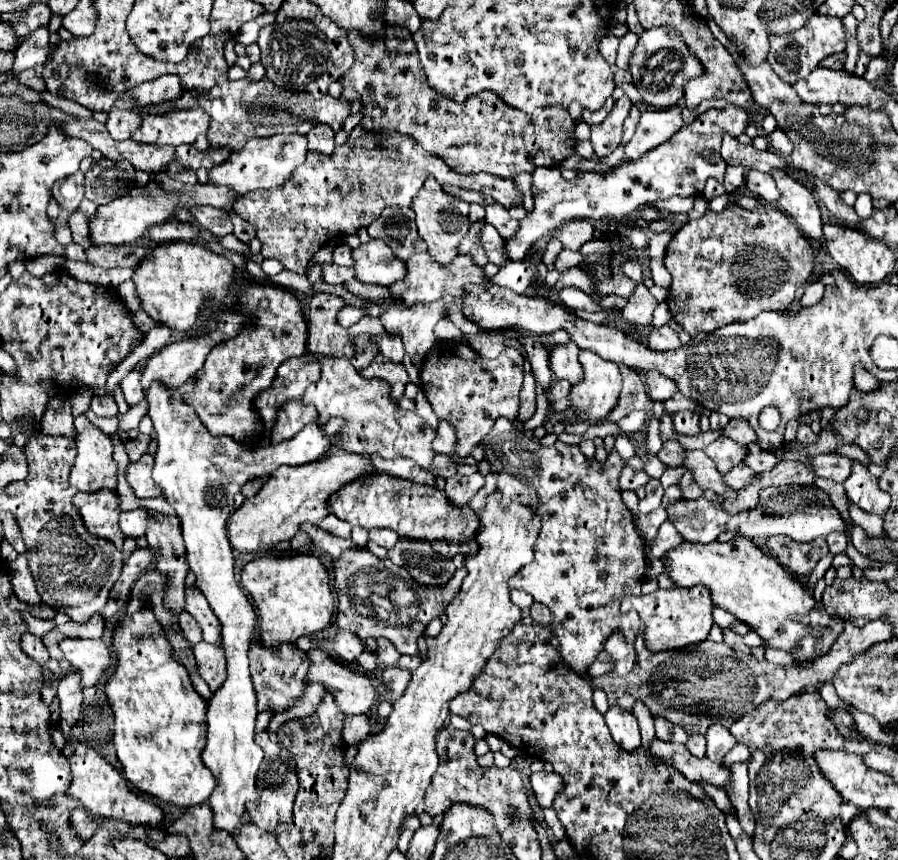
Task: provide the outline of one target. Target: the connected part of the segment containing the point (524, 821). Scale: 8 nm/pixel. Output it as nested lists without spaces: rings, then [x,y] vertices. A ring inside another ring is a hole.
[[[444,728],[436,736],[436,748],[438,748],[438,756],[440,756],[440,766],[438,766],[438,772],[432,776],[430,786],[426,790],[424,797],[426,814],[430,814],[430,816],[444,814],[452,804],[480,806],[494,816],[496,828],[498,828],[504,842],[506,842],[508,830],[532,830],[534,828],[530,822],[530,816],[534,812],[532,812],[532,806],[528,802],[528,792],[524,788],[520,772],[516,768],[512,768],[512,766],[508,766],[508,768],[496,768],[496,766],[482,768],[476,762],[474,738],[470,732]],[[510,806],[518,808],[518,816],[520,816],[518,826],[510,826],[506,820]]]

